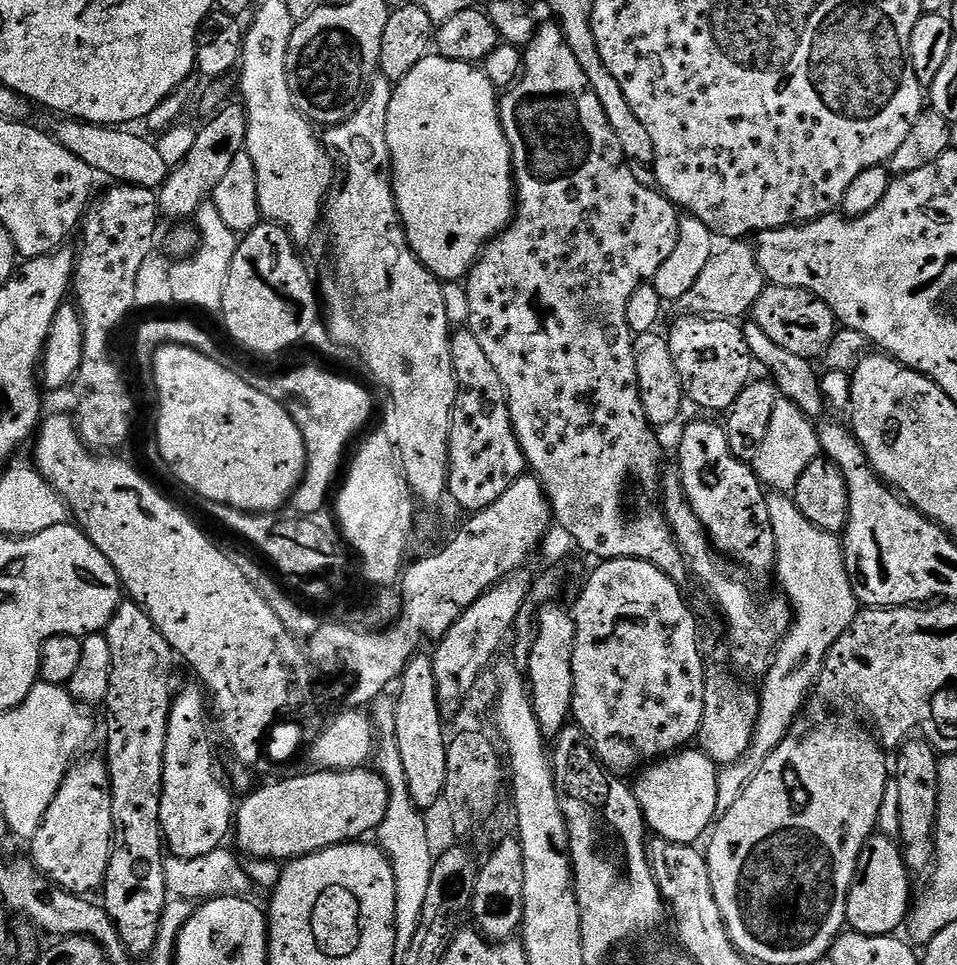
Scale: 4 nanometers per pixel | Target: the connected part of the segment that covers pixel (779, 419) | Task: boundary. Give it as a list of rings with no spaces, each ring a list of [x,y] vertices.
[[[777,399],[770,416],[769,429],[760,443],[754,461],[756,477],[765,489],[776,492],[795,493],[798,478],[802,478],[802,470],[810,466],[821,455],[820,434],[817,425],[794,402]]]

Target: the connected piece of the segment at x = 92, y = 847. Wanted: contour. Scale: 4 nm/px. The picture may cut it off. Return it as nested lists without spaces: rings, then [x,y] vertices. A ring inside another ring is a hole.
[[[77,759],[69,768],[54,802],[44,815],[38,834],[30,841],[31,863],[53,884],[67,892],[92,894],[101,887],[112,853],[114,814],[112,813],[112,778],[107,763]]]

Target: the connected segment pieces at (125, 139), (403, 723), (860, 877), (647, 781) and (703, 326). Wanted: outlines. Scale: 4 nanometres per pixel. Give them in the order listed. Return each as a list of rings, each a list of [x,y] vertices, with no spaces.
[[[75,118],[61,119],[61,124],[54,131],[54,138],[58,143],[70,150],[86,166],[90,166],[93,173],[109,176],[112,182],[121,184],[135,184],[137,188],[159,189],[170,169],[162,162],[155,143],[144,136],[135,136],[120,126],[105,126],[103,124],[89,124]]]
[[[422,652],[412,657],[405,665],[398,685],[400,692],[395,699],[395,740],[402,757],[411,800],[420,811],[428,812],[428,809],[439,805],[443,797],[448,761],[448,740],[446,736],[444,738],[444,718],[437,701],[431,657]]]
[[[873,834],[862,846],[860,858],[860,863],[856,865],[857,877],[848,888],[847,927],[867,936],[891,936],[910,915],[908,895],[912,888],[908,885],[910,873],[904,864],[904,853],[893,837]]]
[[[681,750],[645,767],[639,773],[640,781],[634,784],[634,791],[640,809],[644,812],[645,825],[651,831],[653,828],[659,839],[695,845],[696,839],[700,835],[703,837],[713,827],[718,816],[718,766],[706,753],[688,751],[692,750]]]
[[[691,314],[677,315],[672,329],[666,332],[666,339],[670,346],[670,354],[674,358],[674,366],[678,370],[678,378],[684,387],[685,397],[692,400],[700,408],[709,408],[712,412],[727,413],[736,400],[736,396],[748,384],[754,369],[752,352],[746,346],[743,327],[735,328],[733,321],[728,318],[709,318]]]

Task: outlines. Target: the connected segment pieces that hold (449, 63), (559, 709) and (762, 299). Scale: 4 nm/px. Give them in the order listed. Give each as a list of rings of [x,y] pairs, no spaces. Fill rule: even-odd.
[[[429,54],[422,62],[418,62],[418,66],[414,66],[414,70],[410,70],[410,74],[406,74],[406,78],[399,80],[393,87],[390,110],[386,114],[386,142],[392,155],[392,192],[396,195],[396,209],[400,212],[400,222],[404,226],[404,233],[408,235],[408,245],[411,246],[412,253],[442,282],[463,281],[468,271],[476,265],[477,258],[484,251],[484,245],[504,231],[514,215],[512,155],[506,142],[506,134],[500,125],[497,89],[492,87],[479,67]]]
[[[549,602],[539,609],[540,617],[534,620],[534,635],[528,651],[526,680],[530,685],[532,709],[540,732],[545,738],[555,738],[569,723],[572,714],[572,695],[574,694],[574,642],[576,641],[576,621],[556,602]]]
[[[777,284],[765,286],[754,302],[750,316],[755,324],[762,326],[770,342],[782,346],[782,350],[790,350],[790,354],[809,358],[823,357],[838,327],[836,316],[822,298],[804,288],[787,288]]]

